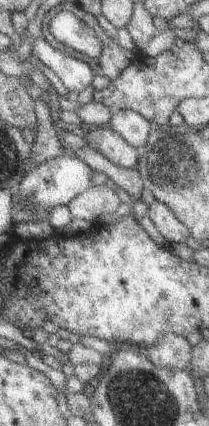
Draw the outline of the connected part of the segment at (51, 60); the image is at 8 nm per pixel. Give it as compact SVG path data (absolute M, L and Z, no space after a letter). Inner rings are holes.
M44 37L33 39L31 43L32 52L37 54L47 71L53 72L69 91L81 93L93 84L95 72L91 64L67 56L65 52L51 46Z

